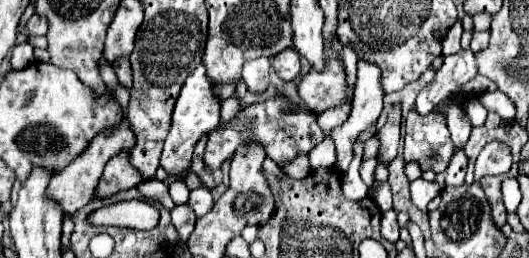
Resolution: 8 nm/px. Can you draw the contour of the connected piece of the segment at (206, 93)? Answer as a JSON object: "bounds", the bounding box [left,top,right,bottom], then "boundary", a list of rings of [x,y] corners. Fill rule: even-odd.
{"bounds":[161,64,221,174],"boundary":[[[201,64],[187,76],[181,88],[181,94],[175,102],[173,124],[163,146],[163,154],[161,154],[161,166],[167,170],[167,174],[179,174],[179,172],[189,170],[191,154],[197,140],[203,134],[209,134],[219,124],[219,112],[221,112],[221,100],[215,94],[215,84],[209,82],[209,76],[205,74],[205,66]]]}

